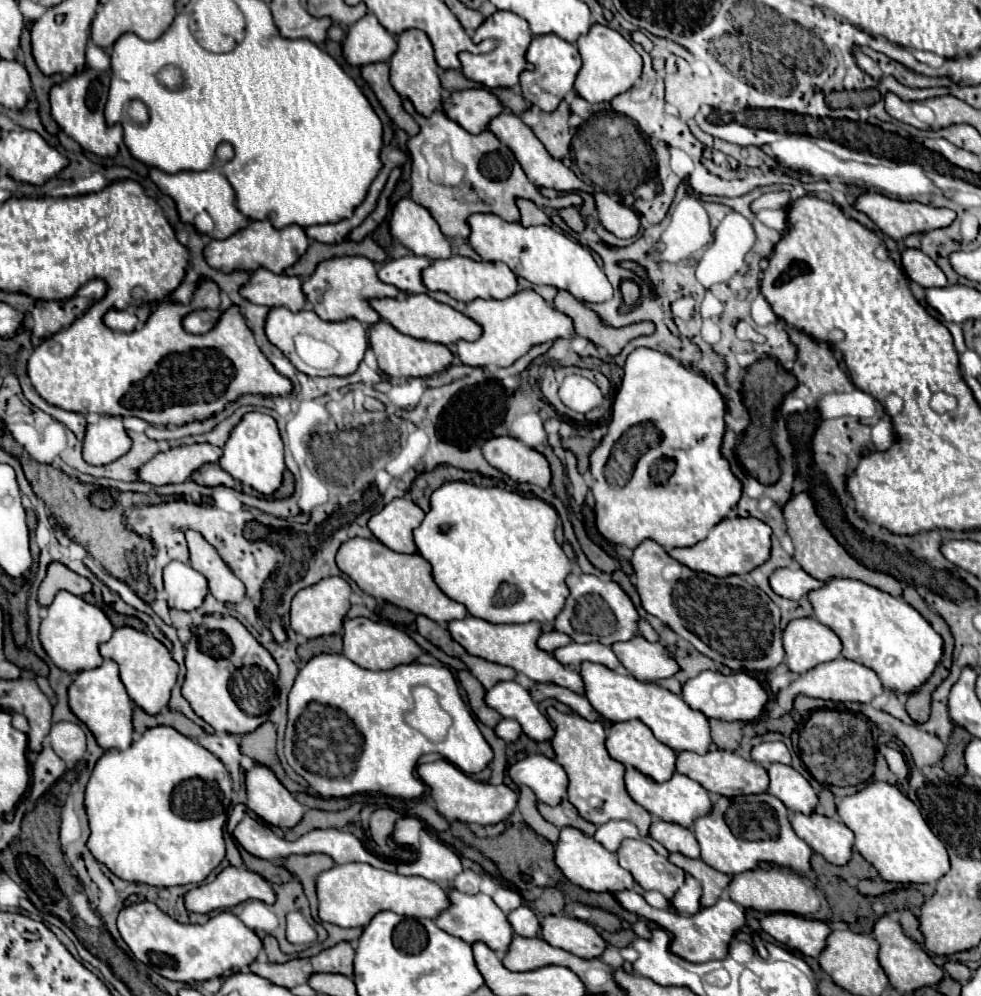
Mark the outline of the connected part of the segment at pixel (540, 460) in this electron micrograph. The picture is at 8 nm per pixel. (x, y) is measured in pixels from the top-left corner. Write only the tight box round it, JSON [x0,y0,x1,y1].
[483,437,551,489]

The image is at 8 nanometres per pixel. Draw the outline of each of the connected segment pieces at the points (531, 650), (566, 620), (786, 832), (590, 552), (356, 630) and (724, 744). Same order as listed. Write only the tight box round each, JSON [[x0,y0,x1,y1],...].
[[449,615,585,695],[555,573,641,645],[693,793,813,875],[575,527,617,573],[343,619,421,671],[709,719,743,751]]

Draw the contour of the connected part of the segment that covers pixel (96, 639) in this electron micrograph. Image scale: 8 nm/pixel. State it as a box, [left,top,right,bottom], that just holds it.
[39,591,113,673]

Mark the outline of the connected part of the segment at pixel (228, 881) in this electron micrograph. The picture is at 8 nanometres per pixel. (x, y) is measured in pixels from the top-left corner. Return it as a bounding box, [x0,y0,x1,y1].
[185,867,275,913]

